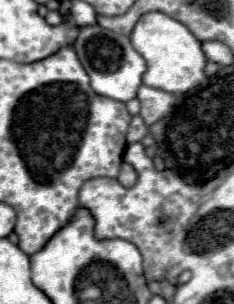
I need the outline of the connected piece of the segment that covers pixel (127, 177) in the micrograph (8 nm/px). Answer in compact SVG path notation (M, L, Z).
M123 164L123 166L121 166L121 172L119 172L119 176L117 176L117 180L119 180L123 186L131 188L131 186L137 182L137 174L135 174L133 166L129 166L129 164Z

